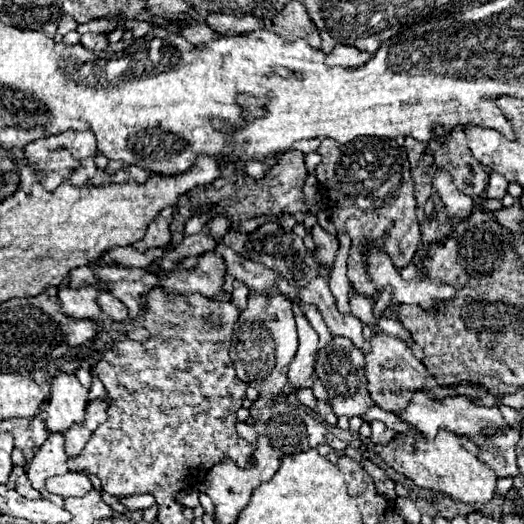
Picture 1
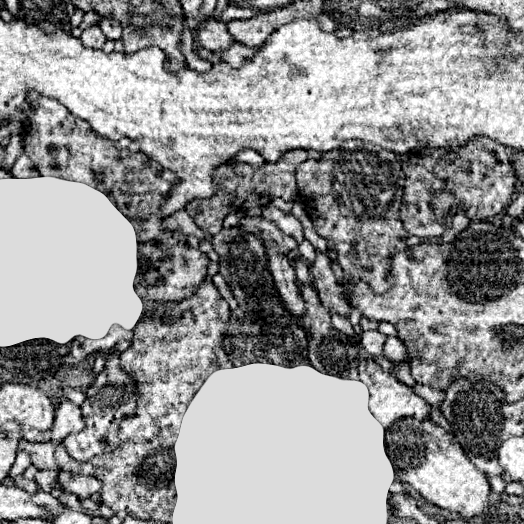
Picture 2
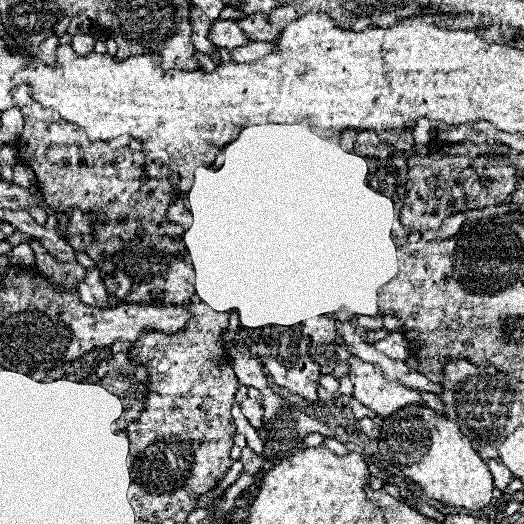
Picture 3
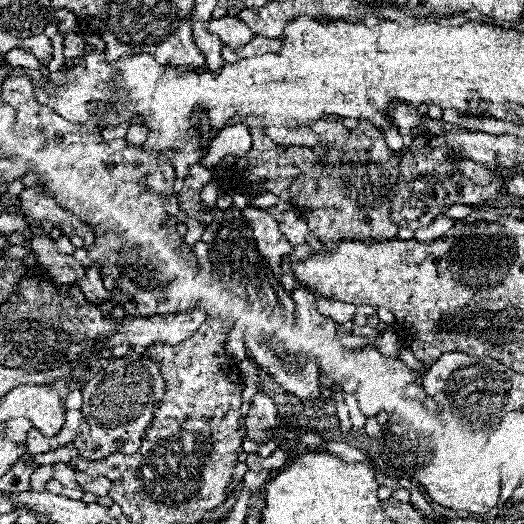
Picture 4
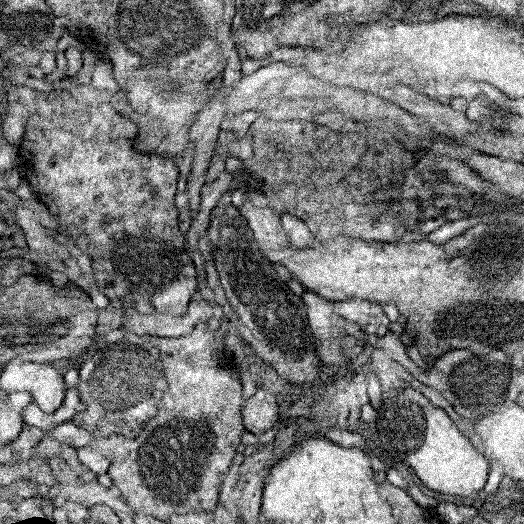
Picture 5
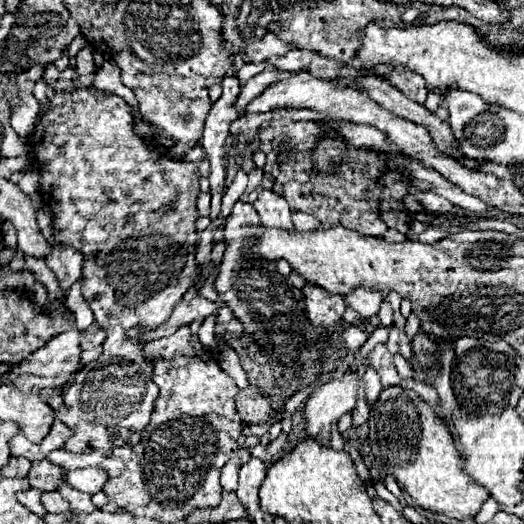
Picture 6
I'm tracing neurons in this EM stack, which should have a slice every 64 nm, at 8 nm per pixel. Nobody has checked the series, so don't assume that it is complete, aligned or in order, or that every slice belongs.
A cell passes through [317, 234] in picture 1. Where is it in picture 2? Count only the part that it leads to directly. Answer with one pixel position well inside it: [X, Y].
[327, 288]

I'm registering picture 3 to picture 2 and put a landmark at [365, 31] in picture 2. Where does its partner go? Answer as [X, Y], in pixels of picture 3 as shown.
[370, 25]

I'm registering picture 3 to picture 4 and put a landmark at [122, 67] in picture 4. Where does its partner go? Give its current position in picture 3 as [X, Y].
[128, 72]

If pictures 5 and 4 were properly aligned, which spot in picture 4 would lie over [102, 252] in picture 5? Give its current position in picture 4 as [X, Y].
[108, 254]

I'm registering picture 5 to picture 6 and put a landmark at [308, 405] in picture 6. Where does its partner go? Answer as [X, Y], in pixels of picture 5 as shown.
[314, 408]

